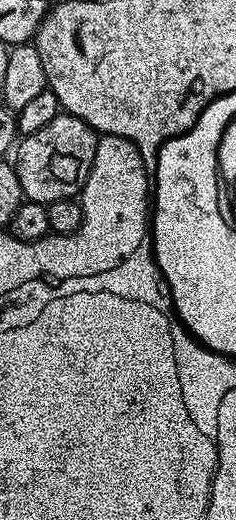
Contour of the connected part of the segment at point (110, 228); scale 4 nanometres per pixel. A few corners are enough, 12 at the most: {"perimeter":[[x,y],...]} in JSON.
{"perimeter":[[101,135],[69,236],[26,244],[26,278],[113,266],[150,226],[150,173],[136,144]]}

